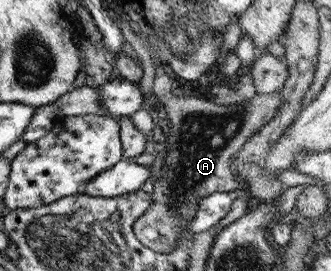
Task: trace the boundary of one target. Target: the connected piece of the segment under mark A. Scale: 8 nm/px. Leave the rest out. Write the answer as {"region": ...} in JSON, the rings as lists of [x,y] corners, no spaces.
{"region":[[[165,74],[155,76],[153,82],[153,95],[157,96],[161,103],[165,116],[169,124],[169,130],[165,138],[165,158],[161,166],[161,174],[155,178],[150,193],[149,208],[140,214],[140,217],[132,224],[132,231],[135,238],[149,250],[160,254],[169,254],[176,247],[178,234],[182,228],[195,216],[198,205],[197,200],[205,198],[214,192],[237,191],[239,185],[233,179],[232,159],[234,153],[243,146],[243,143],[255,132],[258,131],[266,122],[269,122],[281,106],[281,89],[275,93],[258,94],[246,102],[238,105],[211,104],[205,100],[183,96],[173,96],[165,88]]]}

